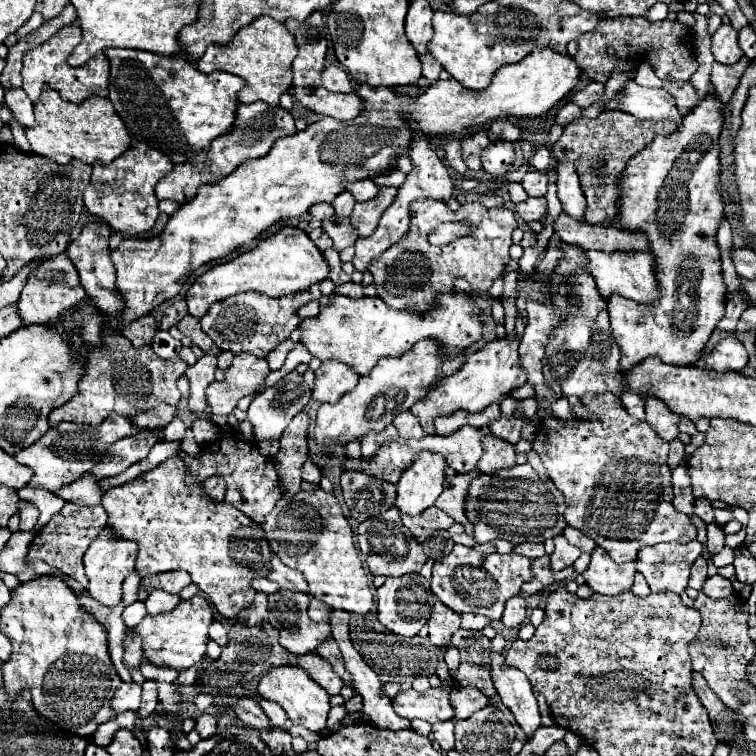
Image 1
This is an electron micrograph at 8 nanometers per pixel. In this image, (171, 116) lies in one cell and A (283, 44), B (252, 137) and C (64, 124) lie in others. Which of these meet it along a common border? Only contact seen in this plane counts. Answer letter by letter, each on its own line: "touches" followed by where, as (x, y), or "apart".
A: touches (225, 72)
B: touches (213, 139)
C: touches (120, 117)

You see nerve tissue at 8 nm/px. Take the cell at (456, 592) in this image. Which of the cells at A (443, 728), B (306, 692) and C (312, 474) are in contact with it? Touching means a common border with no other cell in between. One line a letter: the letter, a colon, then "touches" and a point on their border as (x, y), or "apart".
A: apart
B: apart
C: apart

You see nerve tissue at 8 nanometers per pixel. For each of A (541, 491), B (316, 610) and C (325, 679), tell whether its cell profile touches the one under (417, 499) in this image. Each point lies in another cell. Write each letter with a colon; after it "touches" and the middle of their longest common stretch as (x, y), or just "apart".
A: apart
B: apart
C: apart

